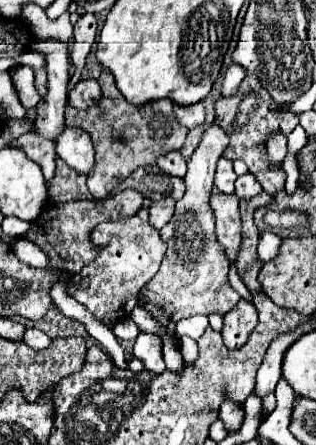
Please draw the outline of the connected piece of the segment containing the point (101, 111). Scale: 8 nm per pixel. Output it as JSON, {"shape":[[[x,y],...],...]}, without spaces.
{"shape":[[[104,71],[98,79],[102,87],[102,99],[98,107],[78,111],[66,107],[66,125],[88,131],[94,139],[95,166],[88,174],[87,187],[94,197],[106,197],[118,183],[122,183],[134,169],[154,165],[162,153],[178,151],[184,145],[188,129],[182,127],[172,111],[170,101],[154,101],[142,107],[130,105],[114,85],[114,77]]]}

